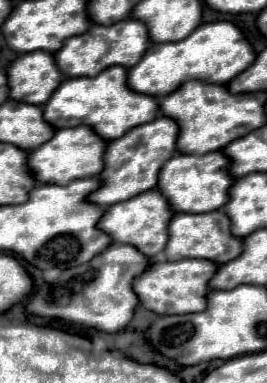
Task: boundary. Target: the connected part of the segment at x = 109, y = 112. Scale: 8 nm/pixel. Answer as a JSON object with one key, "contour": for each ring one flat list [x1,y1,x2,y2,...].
{"contour":[[114,65,96,77,64,79,44,105,46,121,54,129,76,127,84,123,106,141,126,135,126,131,130,131,130,127,138,127,138,123,150,123,150,119,156,119,160,113,160,101,152,95,134,95,134,91,126,91,126,71,126,67]]}

